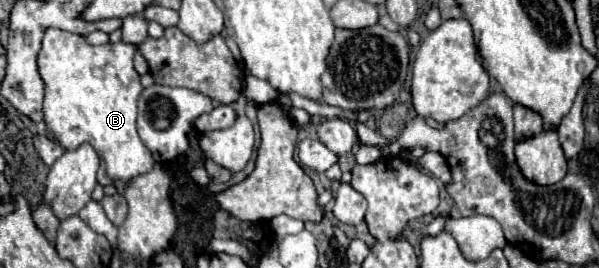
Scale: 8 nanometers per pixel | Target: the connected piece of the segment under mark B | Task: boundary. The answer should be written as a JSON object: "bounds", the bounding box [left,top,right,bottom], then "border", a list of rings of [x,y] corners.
{"bounds":[38,28,154,186],"border":[[[48,28],[42,40],[42,48],[38,54],[38,70],[46,84],[44,96],[44,122],[52,136],[64,146],[64,150],[76,150],[82,142],[90,142],[100,156],[98,182],[102,186],[112,184],[114,180],[128,182],[130,178],[152,170],[154,158],[150,150],[144,146],[136,132],[136,108],[138,98],[142,94],[140,74],[134,70],[132,56],[136,46],[126,42],[108,42],[102,46],[92,46],[86,42],[86,36],[72,34],[60,28]]]}

